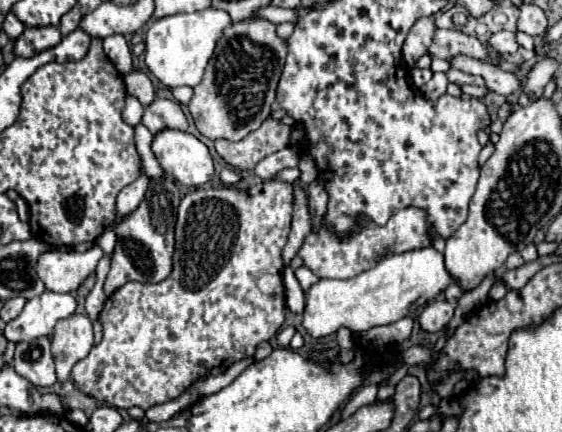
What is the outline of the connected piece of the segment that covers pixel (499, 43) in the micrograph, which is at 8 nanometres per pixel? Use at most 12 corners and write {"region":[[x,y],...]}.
{"region":[[499,31],[489,43],[501,55],[515,53],[519,43],[515,33]]}

